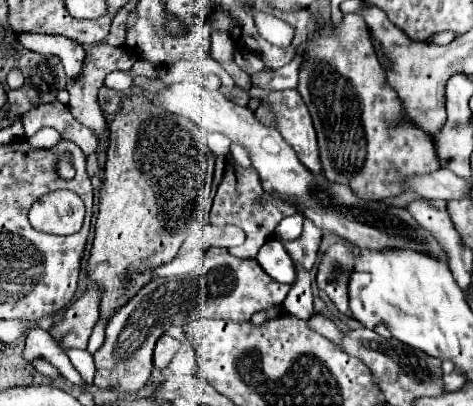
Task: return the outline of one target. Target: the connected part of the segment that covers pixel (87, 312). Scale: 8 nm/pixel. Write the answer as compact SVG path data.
M88 285L84 295L66 309L64 321L50 329L52 337L60 341L62 347L88 347L88 339L100 317L100 297L102 289L98 289L96 285Z

